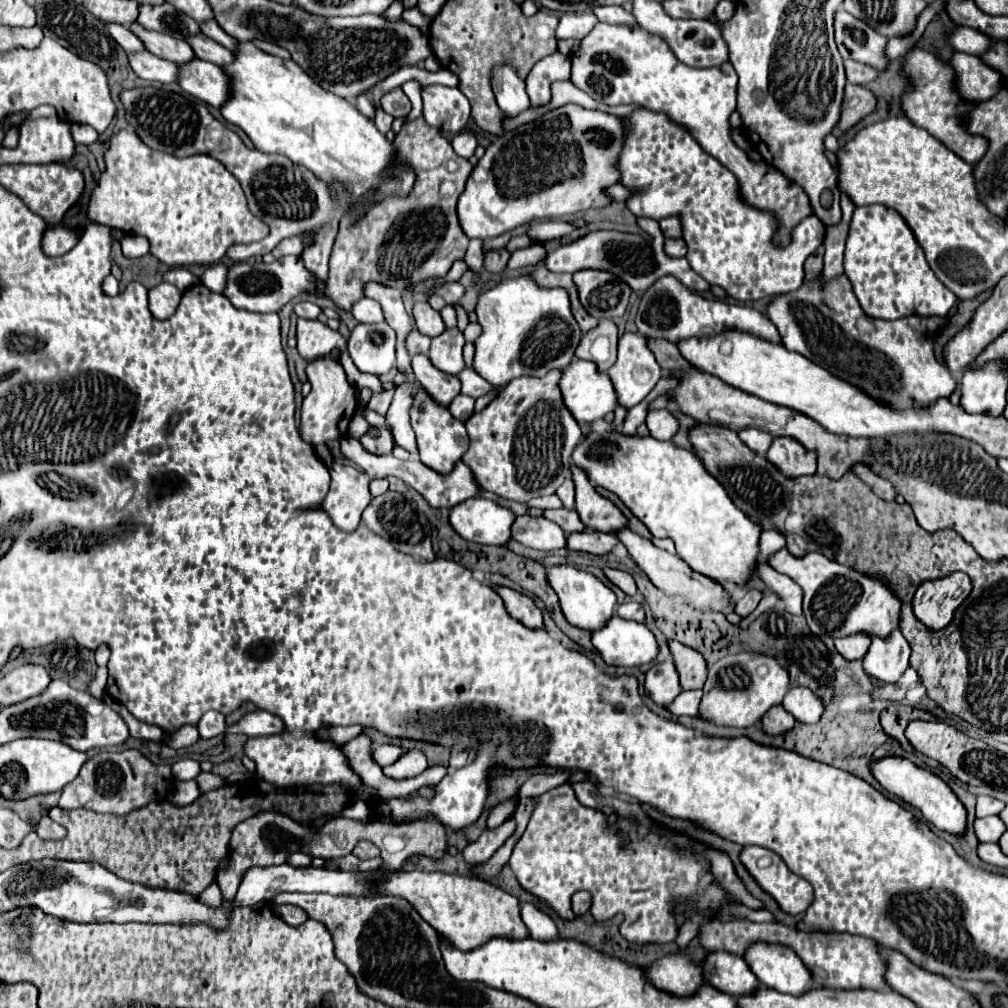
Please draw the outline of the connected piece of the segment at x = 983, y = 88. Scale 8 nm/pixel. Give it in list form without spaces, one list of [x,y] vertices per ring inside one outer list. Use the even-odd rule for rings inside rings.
[[[956,51],[949,64],[956,70],[956,88],[966,100],[982,102],[1002,88],[1001,75],[976,56]]]

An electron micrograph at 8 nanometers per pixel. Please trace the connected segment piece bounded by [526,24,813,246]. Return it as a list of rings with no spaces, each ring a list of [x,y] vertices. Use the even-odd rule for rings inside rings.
[[[596,24],[594,30],[582,40],[580,50],[574,52],[572,58],[574,64],[570,64],[570,56],[554,52],[542,58],[530,70],[526,78],[526,92],[531,108],[548,104],[552,82],[570,80],[572,68],[574,86],[606,106],[640,104],[654,112],[668,114],[678,124],[686,124],[700,146],[708,154],[718,158],[736,176],[742,202],[756,210],[766,210],[774,214],[778,230],[772,242],[776,246],[782,246],[784,240],[788,240],[792,228],[813,214],[810,200],[798,184],[790,182],[786,176],[782,176],[782,172],[768,166],[766,162],[752,162],[748,154],[734,146],[734,142],[730,140],[728,116],[736,110],[738,86],[738,74],[734,72],[730,62],[712,70],[692,68],[682,64],[660,36],[652,36],[642,28],[626,28],[616,24]]]

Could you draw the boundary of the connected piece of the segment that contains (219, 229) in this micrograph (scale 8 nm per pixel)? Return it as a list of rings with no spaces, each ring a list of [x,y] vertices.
[[[122,130],[112,136],[112,144],[108,144],[104,160],[106,170],[92,192],[88,216],[108,228],[146,236],[150,240],[150,252],[166,266],[216,264],[230,246],[256,242],[268,234],[268,226],[248,210],[240,182],[208,154],[178,158],[146,146],[134,130]]]

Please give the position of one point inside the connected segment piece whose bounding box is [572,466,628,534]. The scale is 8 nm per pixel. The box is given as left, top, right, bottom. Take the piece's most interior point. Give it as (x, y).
(598, 513)

